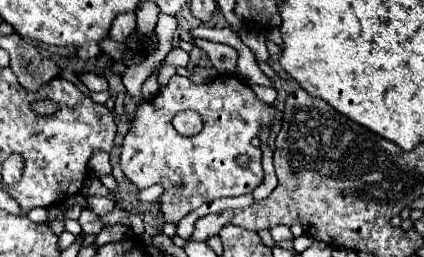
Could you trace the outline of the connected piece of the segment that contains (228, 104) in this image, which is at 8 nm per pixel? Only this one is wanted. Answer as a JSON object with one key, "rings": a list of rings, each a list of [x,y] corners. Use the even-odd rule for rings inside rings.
{"rings":[[[175,74],[163,90],[137,108],[135,122],[123,142],[121,168],[139,190],[153,184],[165,188],[157,206],[165,222],[175,224],[203,202],[251,194],[263,182],[261,150],[251,146],[251,138],[259,134],[261,124],[271,126],[273,114],[275,110],[261,102],[253,90],[235,76],[219,76],[213,82],[195,84],[187,76]],[[181,110],[201,114],[203,130],[199,134],[181,136],[173,130],[171,118]],[[241,154],[249,156],[249,166],[243,170],[241,164],[237,164],[237,156]]]}

